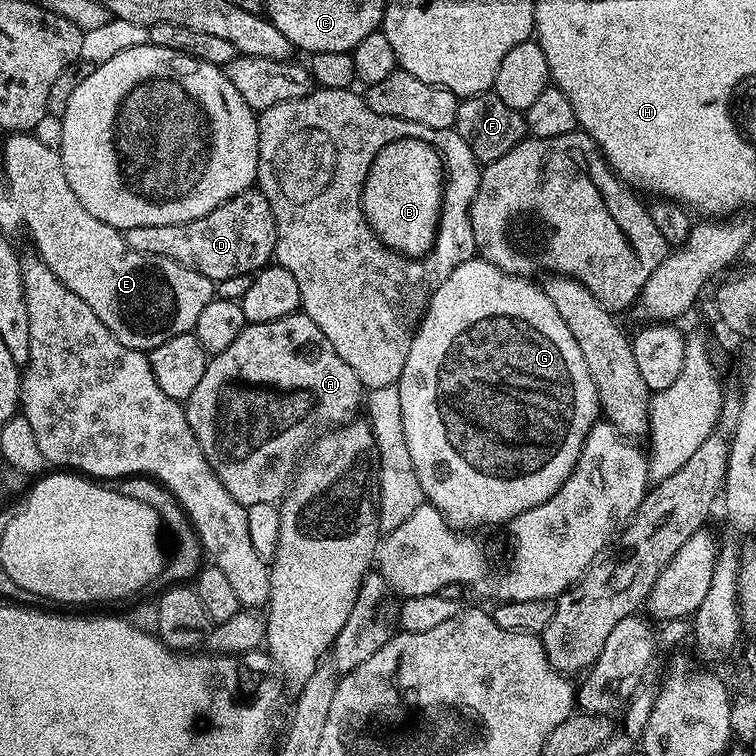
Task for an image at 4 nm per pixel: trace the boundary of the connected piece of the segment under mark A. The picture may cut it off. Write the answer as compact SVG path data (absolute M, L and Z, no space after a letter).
M297 310L274 322L245 323L238 338L209 359L206 374L202 374L194 394L190 394L184 413L222 486L249 508L258 502L279 505L296 474L300 451L302 456L325 430L349 423L357 415L359 404L361 407L362 385L358 374L338 358L338 350L326 342L326 334L314 326L307 314Z

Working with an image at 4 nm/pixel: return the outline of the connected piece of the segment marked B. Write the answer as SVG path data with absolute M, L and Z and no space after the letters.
M398 139L375 156L364 179L363 214L388 248L413 259L427 255L436 242L444 194L444 166L436 150L420 139Z

